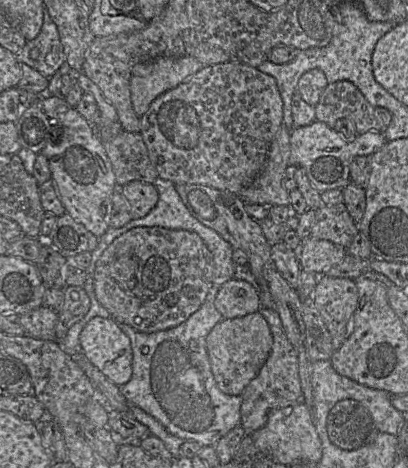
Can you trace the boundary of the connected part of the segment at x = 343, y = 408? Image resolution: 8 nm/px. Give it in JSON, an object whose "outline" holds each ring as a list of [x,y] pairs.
{"outline":[[[353,399],[337,402],[327,419],[330,441],[348,451],[361,447],[373,427],[373,419],[367,408]]]}

